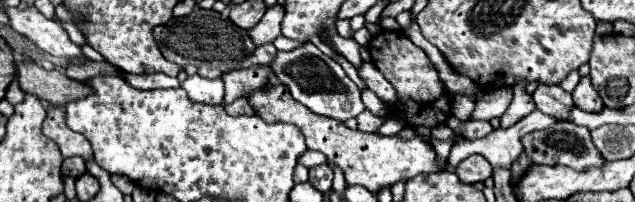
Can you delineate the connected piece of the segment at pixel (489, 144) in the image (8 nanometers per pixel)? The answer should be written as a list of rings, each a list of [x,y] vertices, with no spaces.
[[[534,110],[532,114],[528,114],[526,118],[522,118],[520,122],[516,122],[514,126],[502,130],[492,130],[486,138],[480,140],[468,140],[462,138],[460,142],[456,142],[452,146],[448,164],[450,168],[456,168],[464,158],[472,156],[472,154],[480,154],[484,156],[494,168],[510,168],[512,160],[516,160],[516,156],[520,156],[522,150],[522,136],[532,132],[532,130],[544,130],[550,128],[552,124],[556,124],[556,120],[552,120],[550,116],[544,116],[544,112]]]

